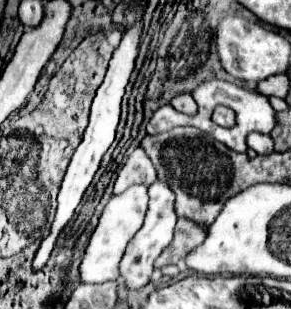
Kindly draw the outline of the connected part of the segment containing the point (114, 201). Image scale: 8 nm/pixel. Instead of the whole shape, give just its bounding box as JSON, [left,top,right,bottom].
[81,185,147,283]

